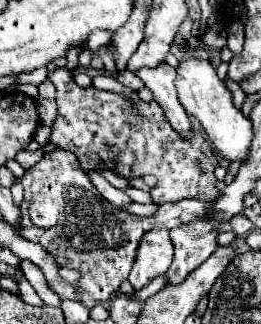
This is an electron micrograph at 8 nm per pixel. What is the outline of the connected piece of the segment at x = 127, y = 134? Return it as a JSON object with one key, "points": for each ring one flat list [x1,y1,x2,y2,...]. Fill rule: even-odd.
{"points":[[57,67,55,71,49,71,49,79,57,89,55,101,57,101,57,117,51,127,49,143,53,143,59,149,71,151,77,155,81,169,85,171,99,171,107,169,113,171,125,179,143,177,143,175,155,175,159,179,159,185,151,191,153,203,175,203,181,199,199,199,199,201,215,201,219,197,219,191,215,189,215,171,219,165,218,158,213,154,213,147,209,141,199,133,193,131,191,137,181,137,167,121,163,109,151,101,145,103,139,99,139,95,125,95,125,93,109,93,99,91,95,87,79,87,73,81,73,75,65,67]]}

